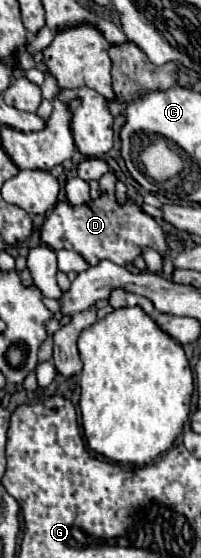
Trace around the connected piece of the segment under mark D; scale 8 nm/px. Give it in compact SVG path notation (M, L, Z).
M106 172L100 178L100 198L90 200L78 208L72 208L66 200L58 202L50 216L44 220L42 226L42 240L52 248L68 248L80 252L88 264L98 264L102 258L108 258L116 264L132 264L136 256L140 256L142 248L154 248L160 254L166 252L166 238L158 222L144 214L134 202L128 200L126 206L120 206L114 196L116 176L114 172Z

